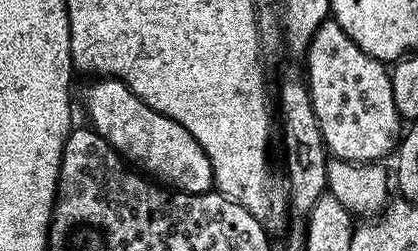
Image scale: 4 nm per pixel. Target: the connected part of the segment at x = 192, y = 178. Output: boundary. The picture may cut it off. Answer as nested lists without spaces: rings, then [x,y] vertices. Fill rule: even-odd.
[[[98,76],[86,86],[82,106],[90,117],[89,129],[94,130],[112,149],[118,151],[127,163],[133,164],[143,175],[157,180],[161,185],[181,190],[183,194],[208,194],[214,186],[212,164],[204,148],[176,120],[148,108],[140,96],[109,76]]]

